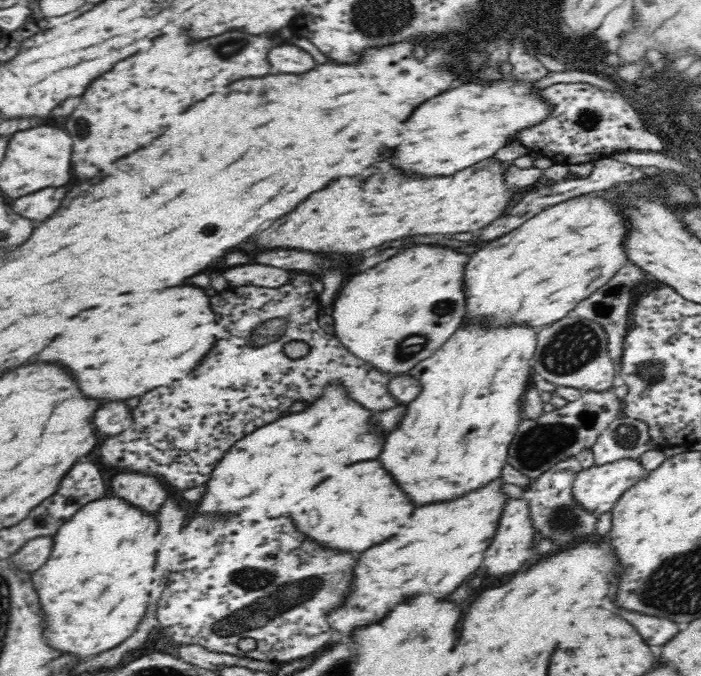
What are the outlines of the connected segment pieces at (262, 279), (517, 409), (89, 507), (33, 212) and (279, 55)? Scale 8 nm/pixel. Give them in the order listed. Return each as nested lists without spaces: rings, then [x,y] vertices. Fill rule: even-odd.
[[[244,264],[244,266],[228,268],[224,276],[232,286],[246,284],[246,286],[274,288],[288,284],[289,271],[270,265]]]
[[[470,317],[431,357],[408,372],[420,380],[422,392],[408,404],[396,430],[388,434],[380,460],[416,504],[456,498],[501,475],[508,463],[510,445],[522,422],[524,392],[533,386],[530,382],[531,358],[537,348],[537,331],[538,328],[528,323],[492,325]]]
[[[108,493],[79,508],[60,526],[54,535],[54,554],[32,576],[48,616],[46,638],[52,646],[82,658],[114,648],[134,634],[148,608],[148,586],[160,544],[154,536],[160,522],[159,512],[150,513]]]
[[[64,186],[38,190],[36,194],[28,194],[24,198],[18,198],[14,202],[14,210],[22,212],[26,218],[32,218],[32,220],[46,220],[60,206],[66,192],[68,190]]]
[[[284,44],[284,46],[276,46],[270,50],[270,64],[272,64],[272,74],[306,72],[314,66],[314,60],[306,50]]]

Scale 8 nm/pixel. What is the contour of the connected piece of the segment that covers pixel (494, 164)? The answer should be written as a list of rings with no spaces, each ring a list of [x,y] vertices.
[[[488,158],[452,176],[420,178],[382,162],[382,166],[370,166],[354,178],[334,180],[324,190],[310,194],[292,214],[276,218],[268,230],[254,236],[254,244],[248,240],[242,248],[250,252],[254,248],[282,246],[354,254],[404,236],[474,232],[492,224],[523,195],[522,187],[510,185],[504,178],[510,166],[498,158]]]

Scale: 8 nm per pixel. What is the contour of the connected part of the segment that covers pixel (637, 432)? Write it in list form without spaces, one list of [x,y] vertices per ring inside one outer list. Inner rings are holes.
[[[619,417],[600,434],[591,446],[594,464],[604,466],[624,458],[638,459],[644,452],[657,448],[649,437],[648,427],[628,417]]]

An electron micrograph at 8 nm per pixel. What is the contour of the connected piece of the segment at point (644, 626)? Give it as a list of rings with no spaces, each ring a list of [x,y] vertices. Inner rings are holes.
[[[615,606],[615,608],[616,614],[626,618],[628,622],[632,622],[632,626],[636,626],[638,634],[650,646],[666,644],[666,642],[670,642],[678,634],[678,624],[676,622],[670,622],[666,618],[640,614],[640,612],[634,612],[634,610],[624,610],[624,608],[618,608],[618,606]]]

